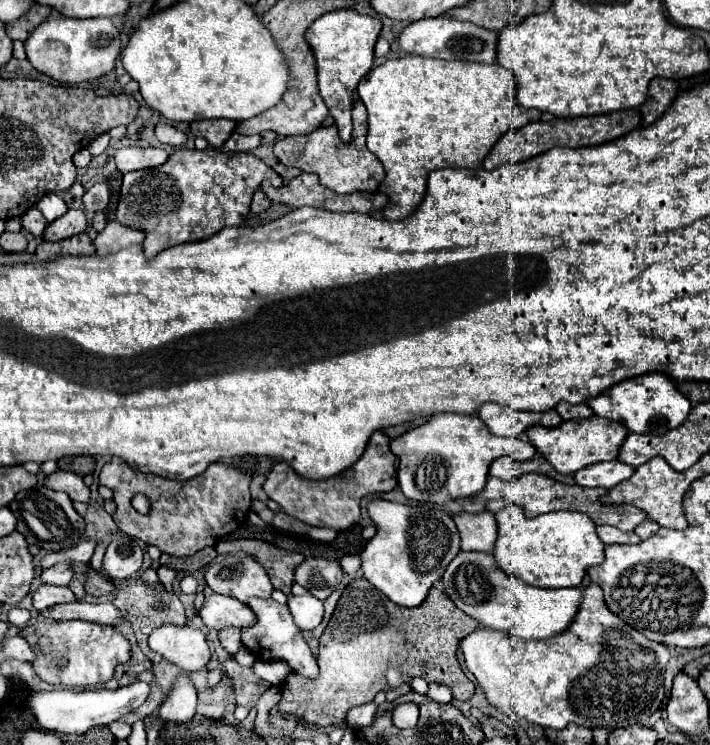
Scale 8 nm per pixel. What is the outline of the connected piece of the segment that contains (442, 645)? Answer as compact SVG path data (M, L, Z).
M364 577L354 579L344 589L334 615L320 637L320 675L316 679L308 679L300 673L290 673L290 677L286 677L280 685L282 697L276 707L282 713L292 713L302 719L310 715L306 721L320 727L342 727L346 725L346 715L352 707L372 701L376 693L384 689L384 673L388 667L398 667L406 673L406 665L408 677L422 677L428 683L448 685L454 699L468 701L474 695L474 683L462 673L456 651L462 637L470 635L478 627L478 621L456 609L448 595L436 587L432 587L424 605L416 609L400 609L382 593L376 593Z

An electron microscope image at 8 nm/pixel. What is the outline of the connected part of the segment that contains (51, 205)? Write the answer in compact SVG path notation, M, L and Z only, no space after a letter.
M48 193L48 195L44 195L44 197L38 201L36 207L42 211L42 215L44 215L50 223L68 211L64 199L62 199L58 193Z

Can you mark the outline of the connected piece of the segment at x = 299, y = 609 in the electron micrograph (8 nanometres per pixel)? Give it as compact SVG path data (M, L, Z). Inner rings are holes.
M310 593L300 595L300 597L290 597L288 599L290 613L294 617L294 623L300 631L310 631L316 629L324 617L324 607L322 601L312 597Z

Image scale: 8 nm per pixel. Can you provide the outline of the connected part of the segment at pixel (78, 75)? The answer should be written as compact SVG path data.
M48 19L26 39L28 61L48 77L62 83L92 81L114 69L116 57L122 51L120 33L110 19Z

